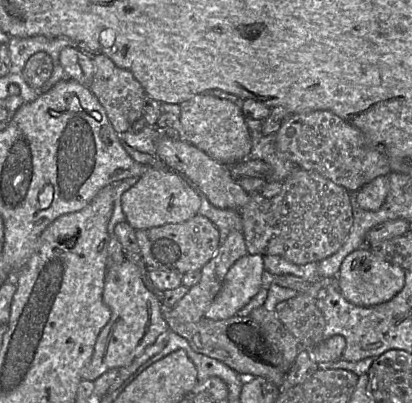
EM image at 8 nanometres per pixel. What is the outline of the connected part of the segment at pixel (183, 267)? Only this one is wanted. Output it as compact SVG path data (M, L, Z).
M195 215L182 223L135 230L135 236L148 269L176 271L183 275L201 270L214 257L220 246L218 229L208 218L201 215Z

